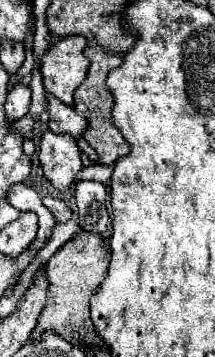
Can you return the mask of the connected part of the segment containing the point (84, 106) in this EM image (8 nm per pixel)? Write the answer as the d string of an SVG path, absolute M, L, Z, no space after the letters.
M87 46L85 56L89 58L89 70L87 70L87 78L83 80L83 84L77 88L75 96L73 96L73 110L79 112L81 116L85 116L87 120L87 130L83 132L83 138L89 142L89 146L97 152L97 156L101 158L103 164L115 164L117 158L125 156L129 152L127 142L121 138L121 132L115 128L115 124L111 122L111 106L113 106L113 98L109 96L109 90L105 86L105 78L107 72L117 68L123 58L119 54L105 54L101 46Z

